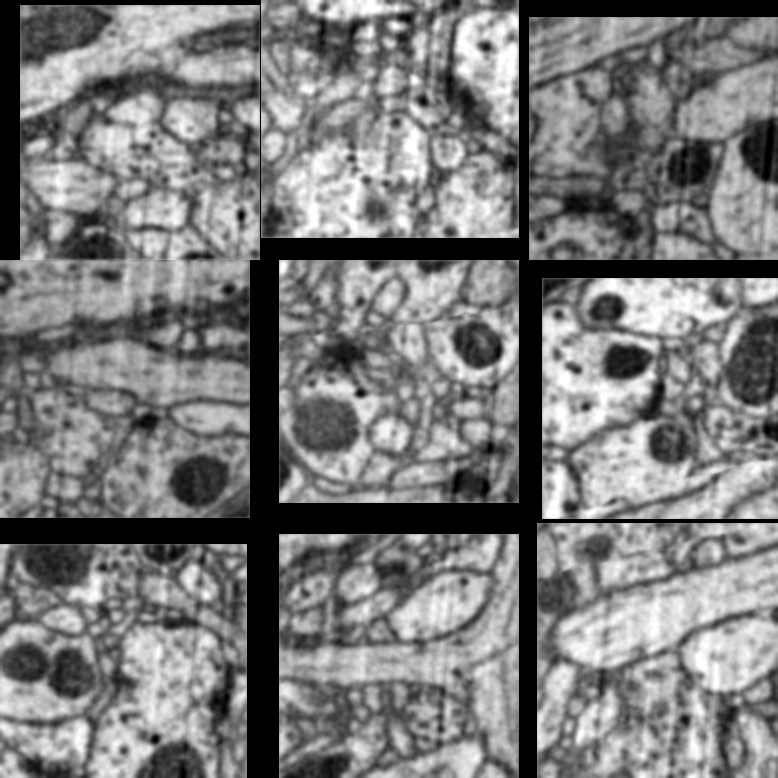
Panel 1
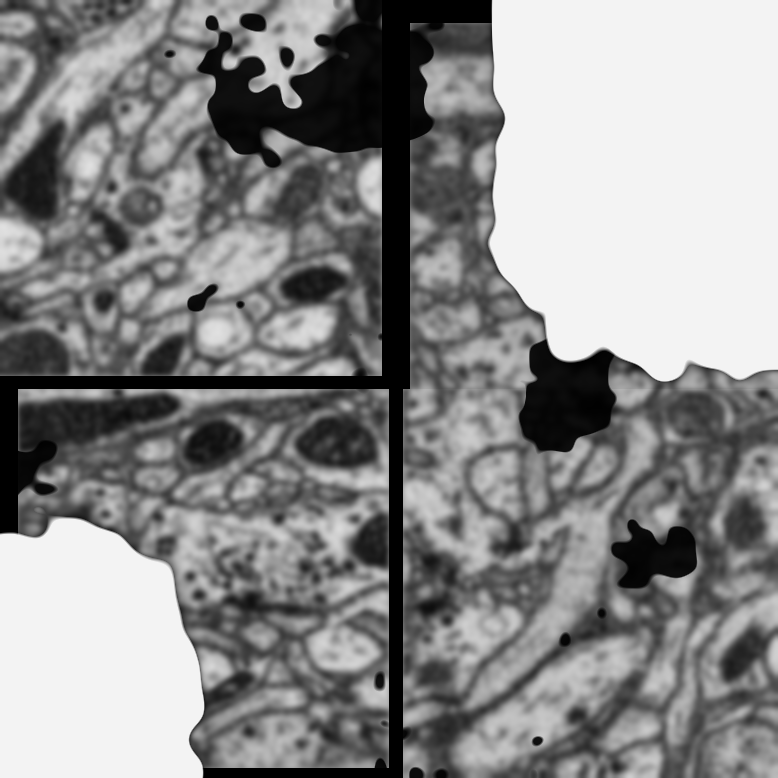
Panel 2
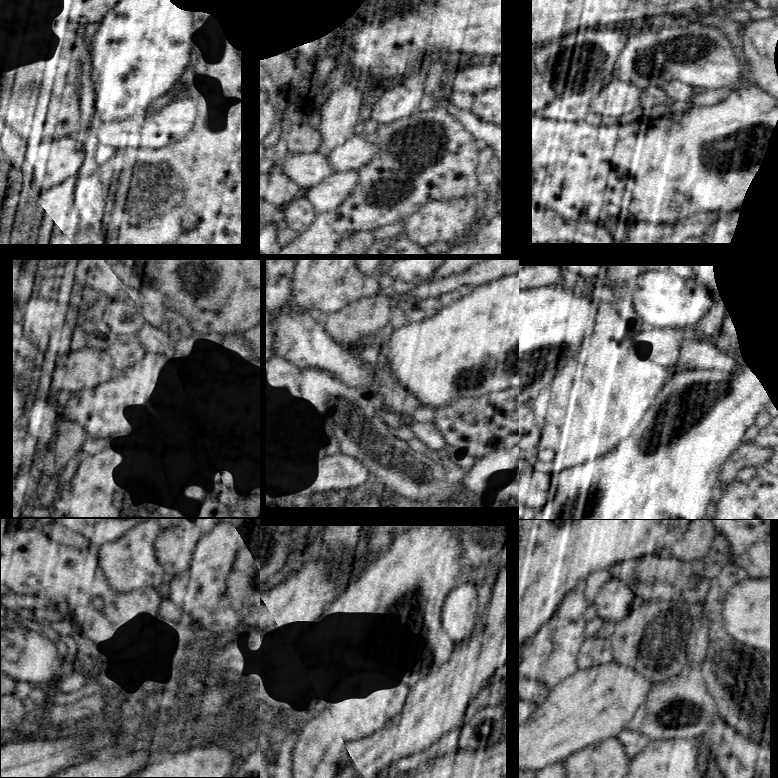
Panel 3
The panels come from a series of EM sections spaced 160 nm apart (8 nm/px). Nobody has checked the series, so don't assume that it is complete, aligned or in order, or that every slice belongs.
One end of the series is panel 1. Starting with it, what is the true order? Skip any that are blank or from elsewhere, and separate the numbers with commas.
1, 2, 3

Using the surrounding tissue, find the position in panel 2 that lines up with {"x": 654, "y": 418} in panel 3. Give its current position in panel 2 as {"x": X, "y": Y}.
{"x": 307, "y": 761}

